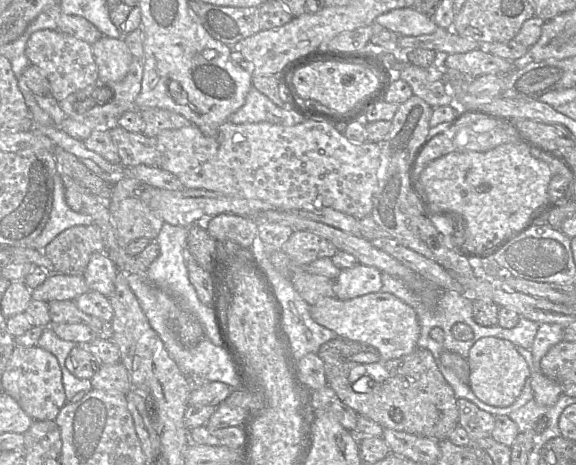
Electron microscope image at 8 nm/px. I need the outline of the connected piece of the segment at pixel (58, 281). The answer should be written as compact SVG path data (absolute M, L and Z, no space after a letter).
M56 273L49 274L40 286L31 290L31 298L44 302L75 300L89 290L84 275Z

